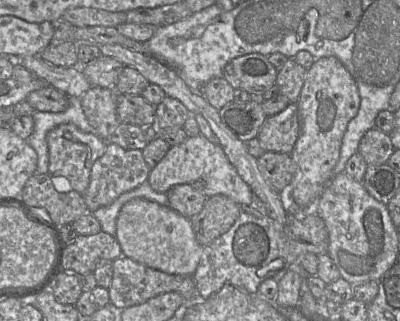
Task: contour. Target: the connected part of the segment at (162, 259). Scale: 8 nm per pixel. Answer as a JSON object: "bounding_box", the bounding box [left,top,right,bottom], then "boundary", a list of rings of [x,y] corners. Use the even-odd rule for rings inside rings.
{"bounding_box":[115,198,203,274],"boundary":[[[144,198],[125,203],[117,217],[115,238],[123,256],[153,269],[173,274],[194,274],[203,246],[197,241],[191,221],[171,209]]]}

